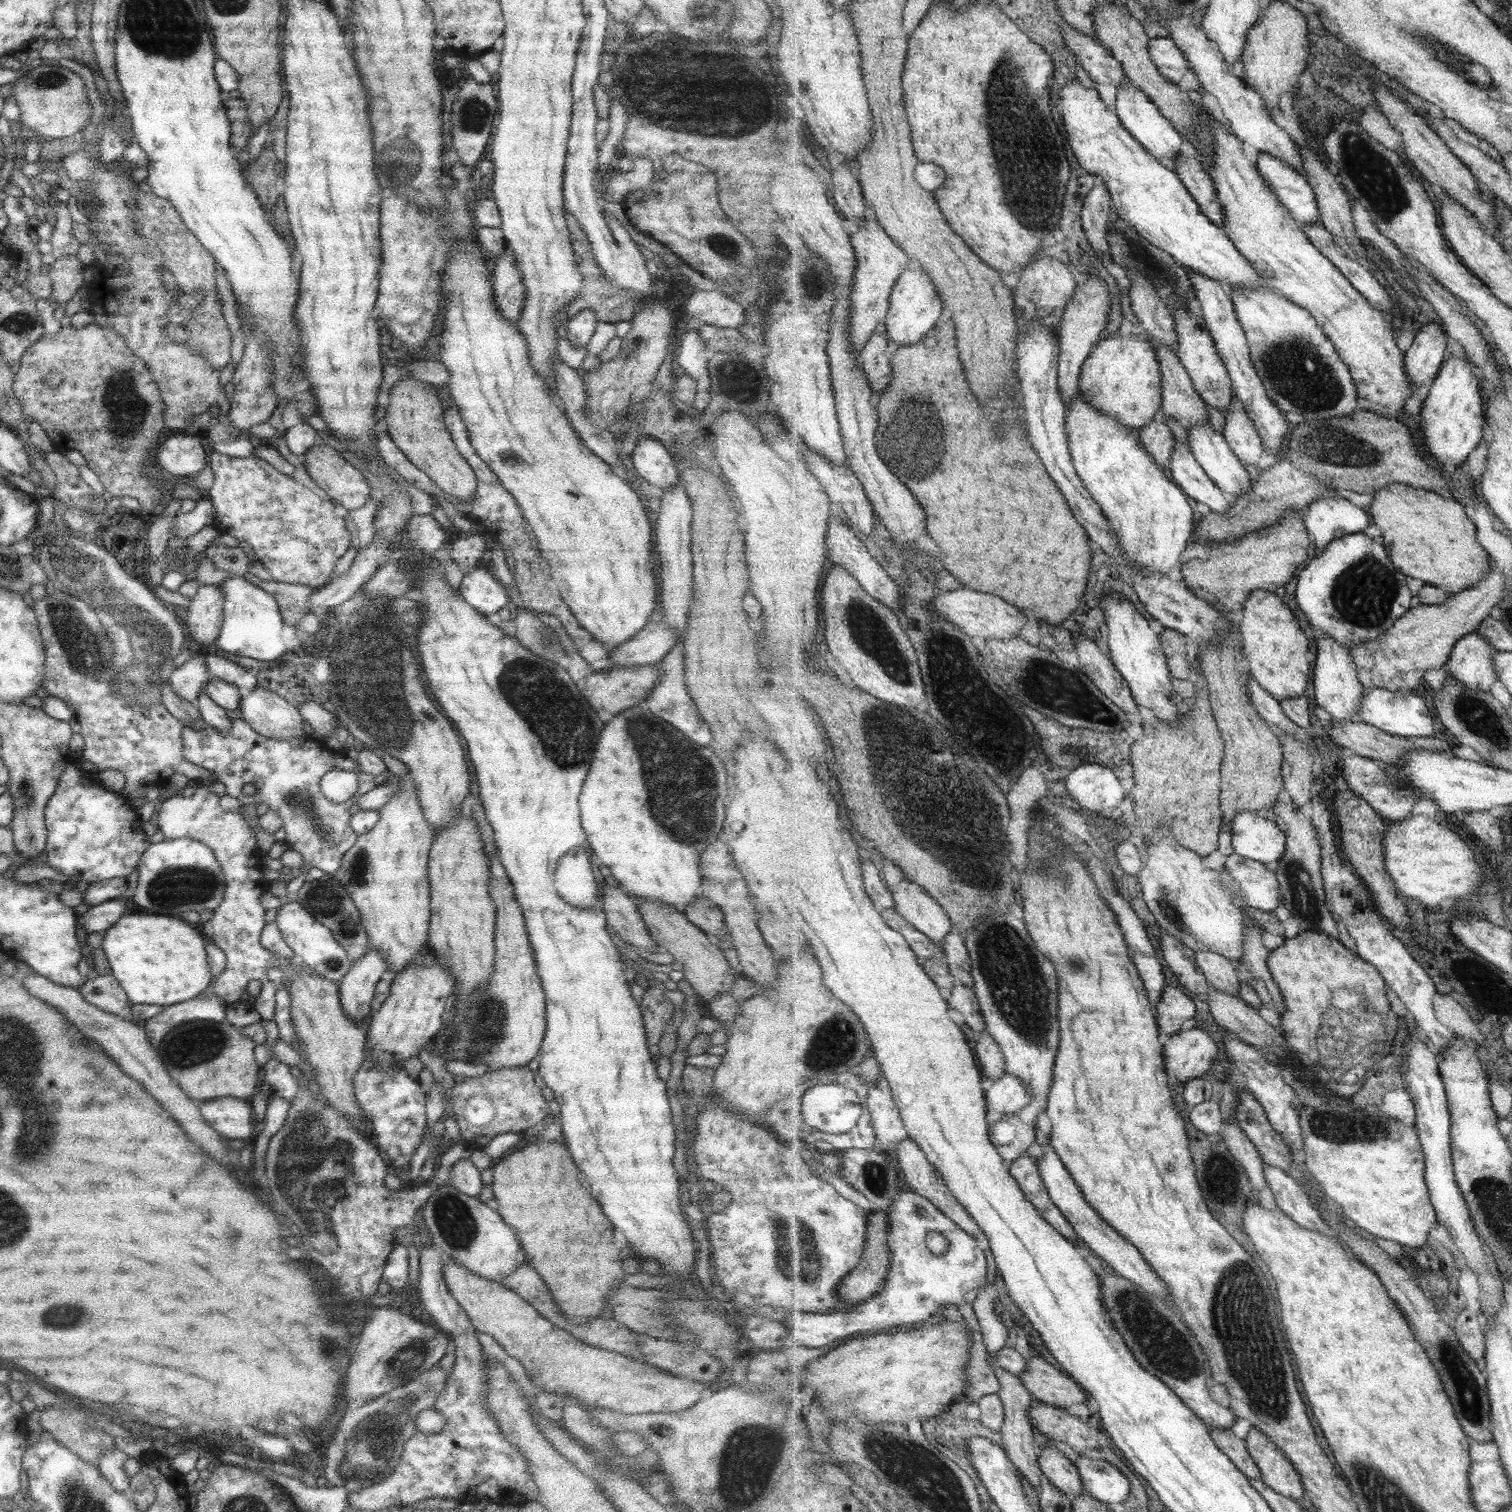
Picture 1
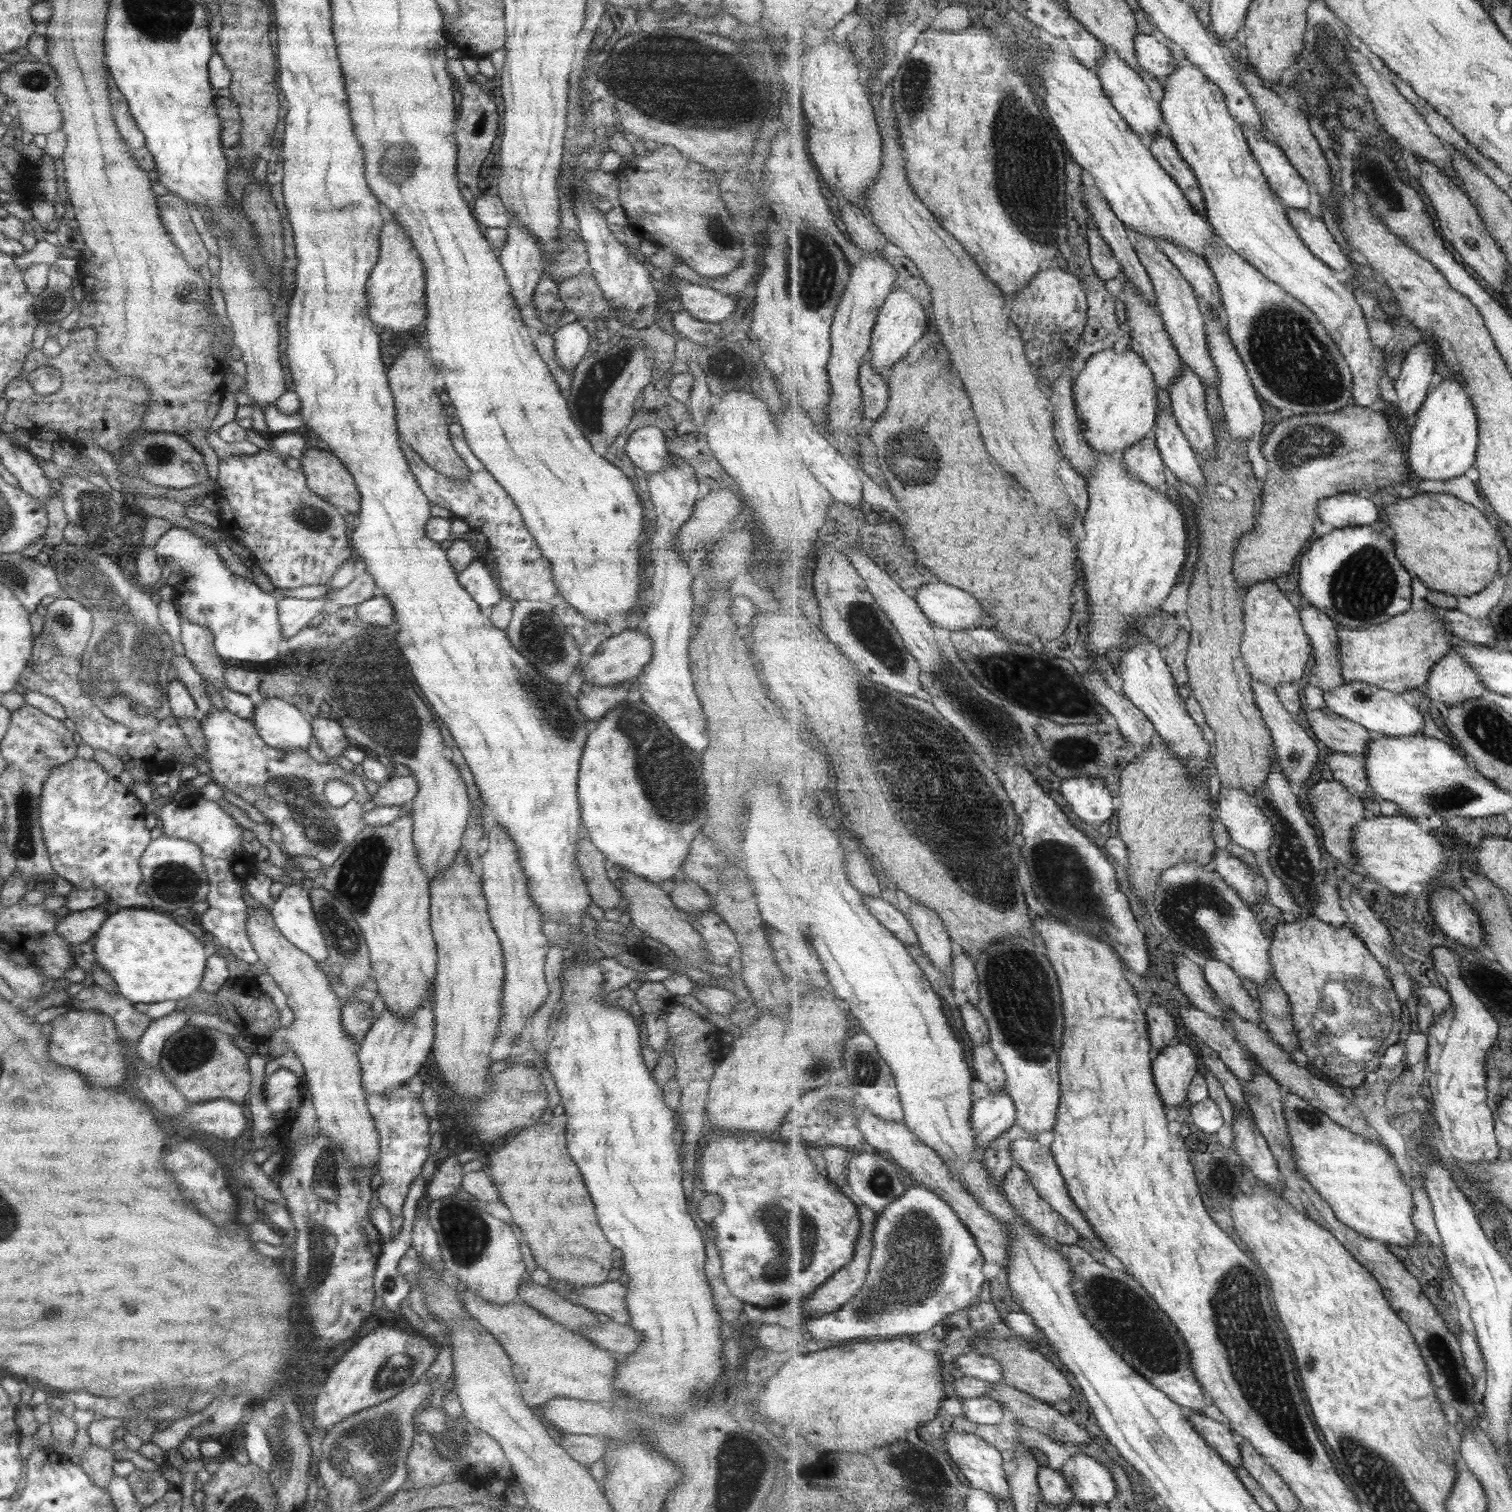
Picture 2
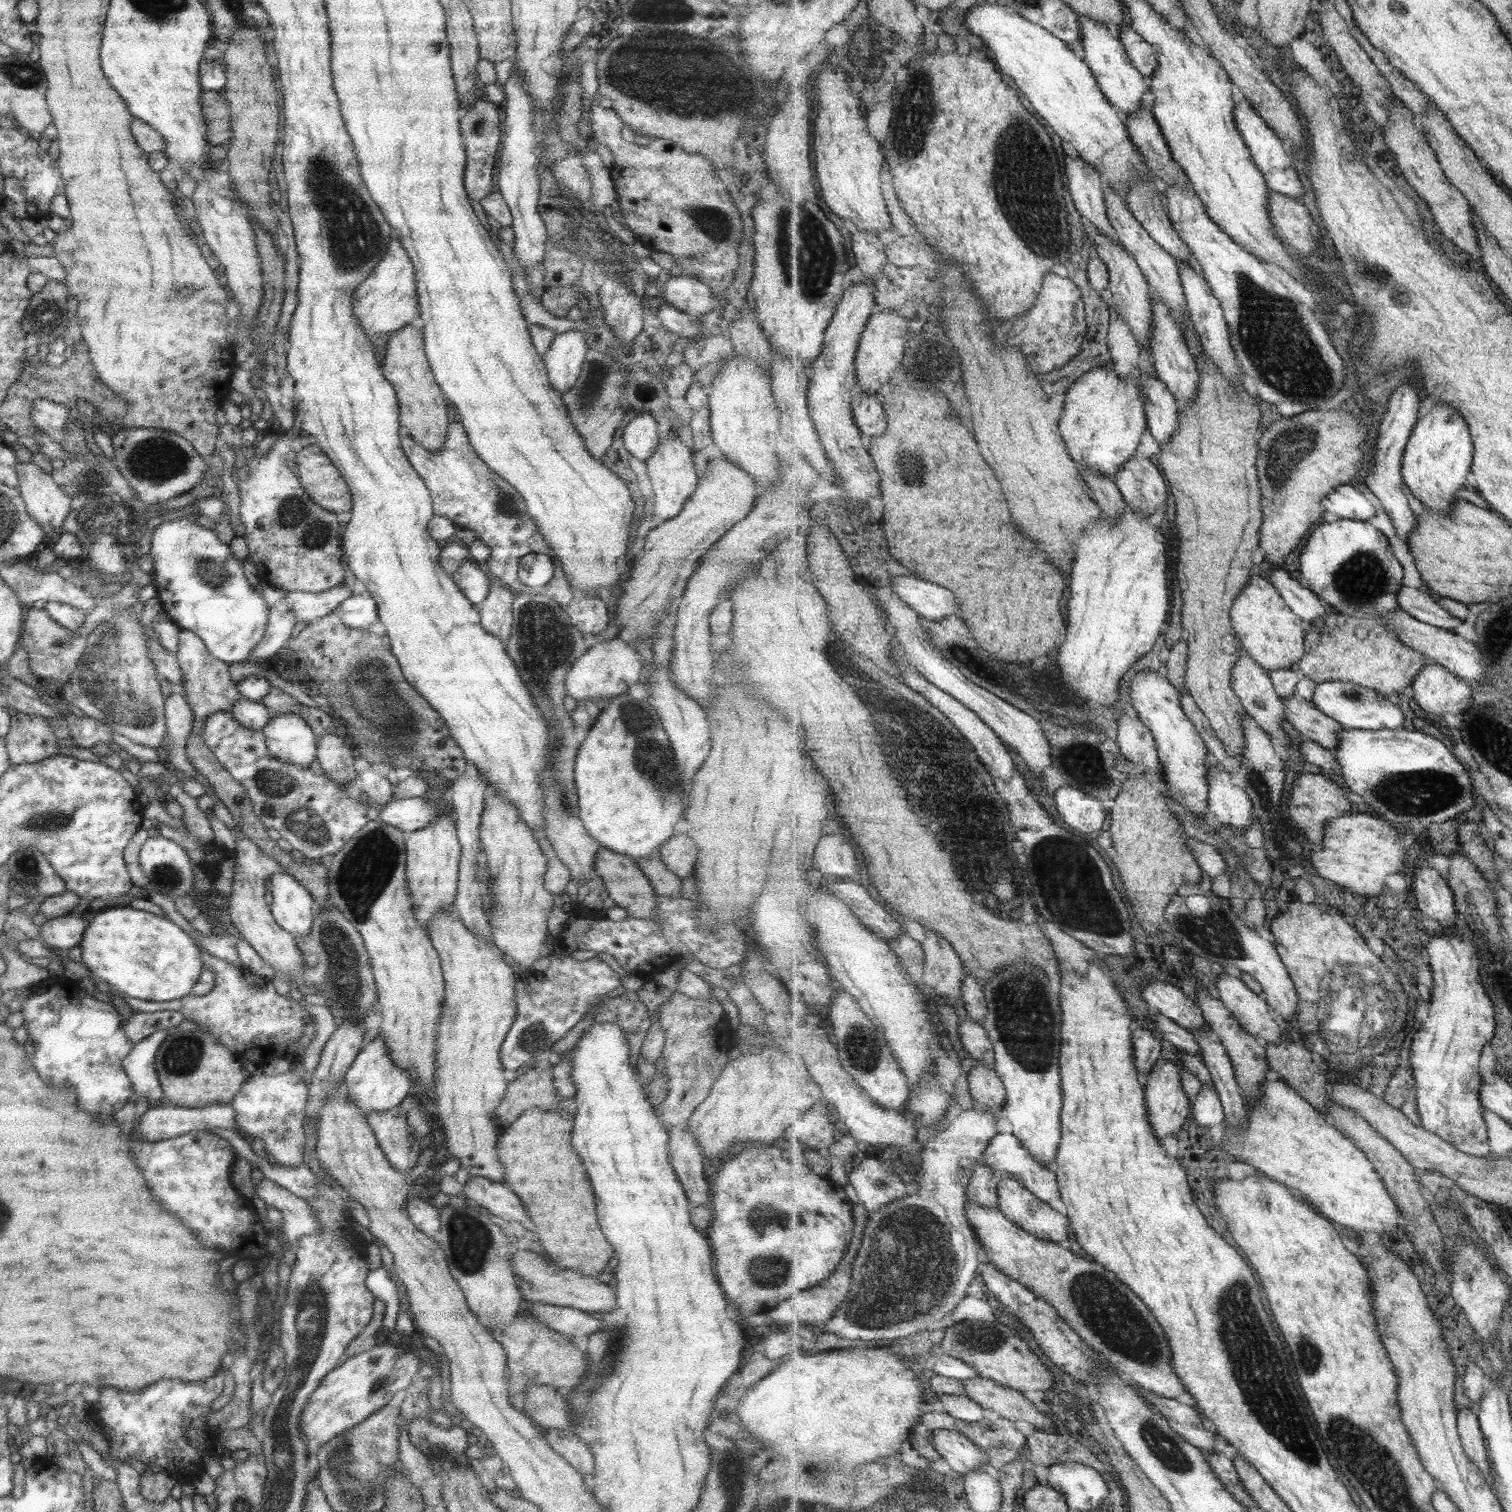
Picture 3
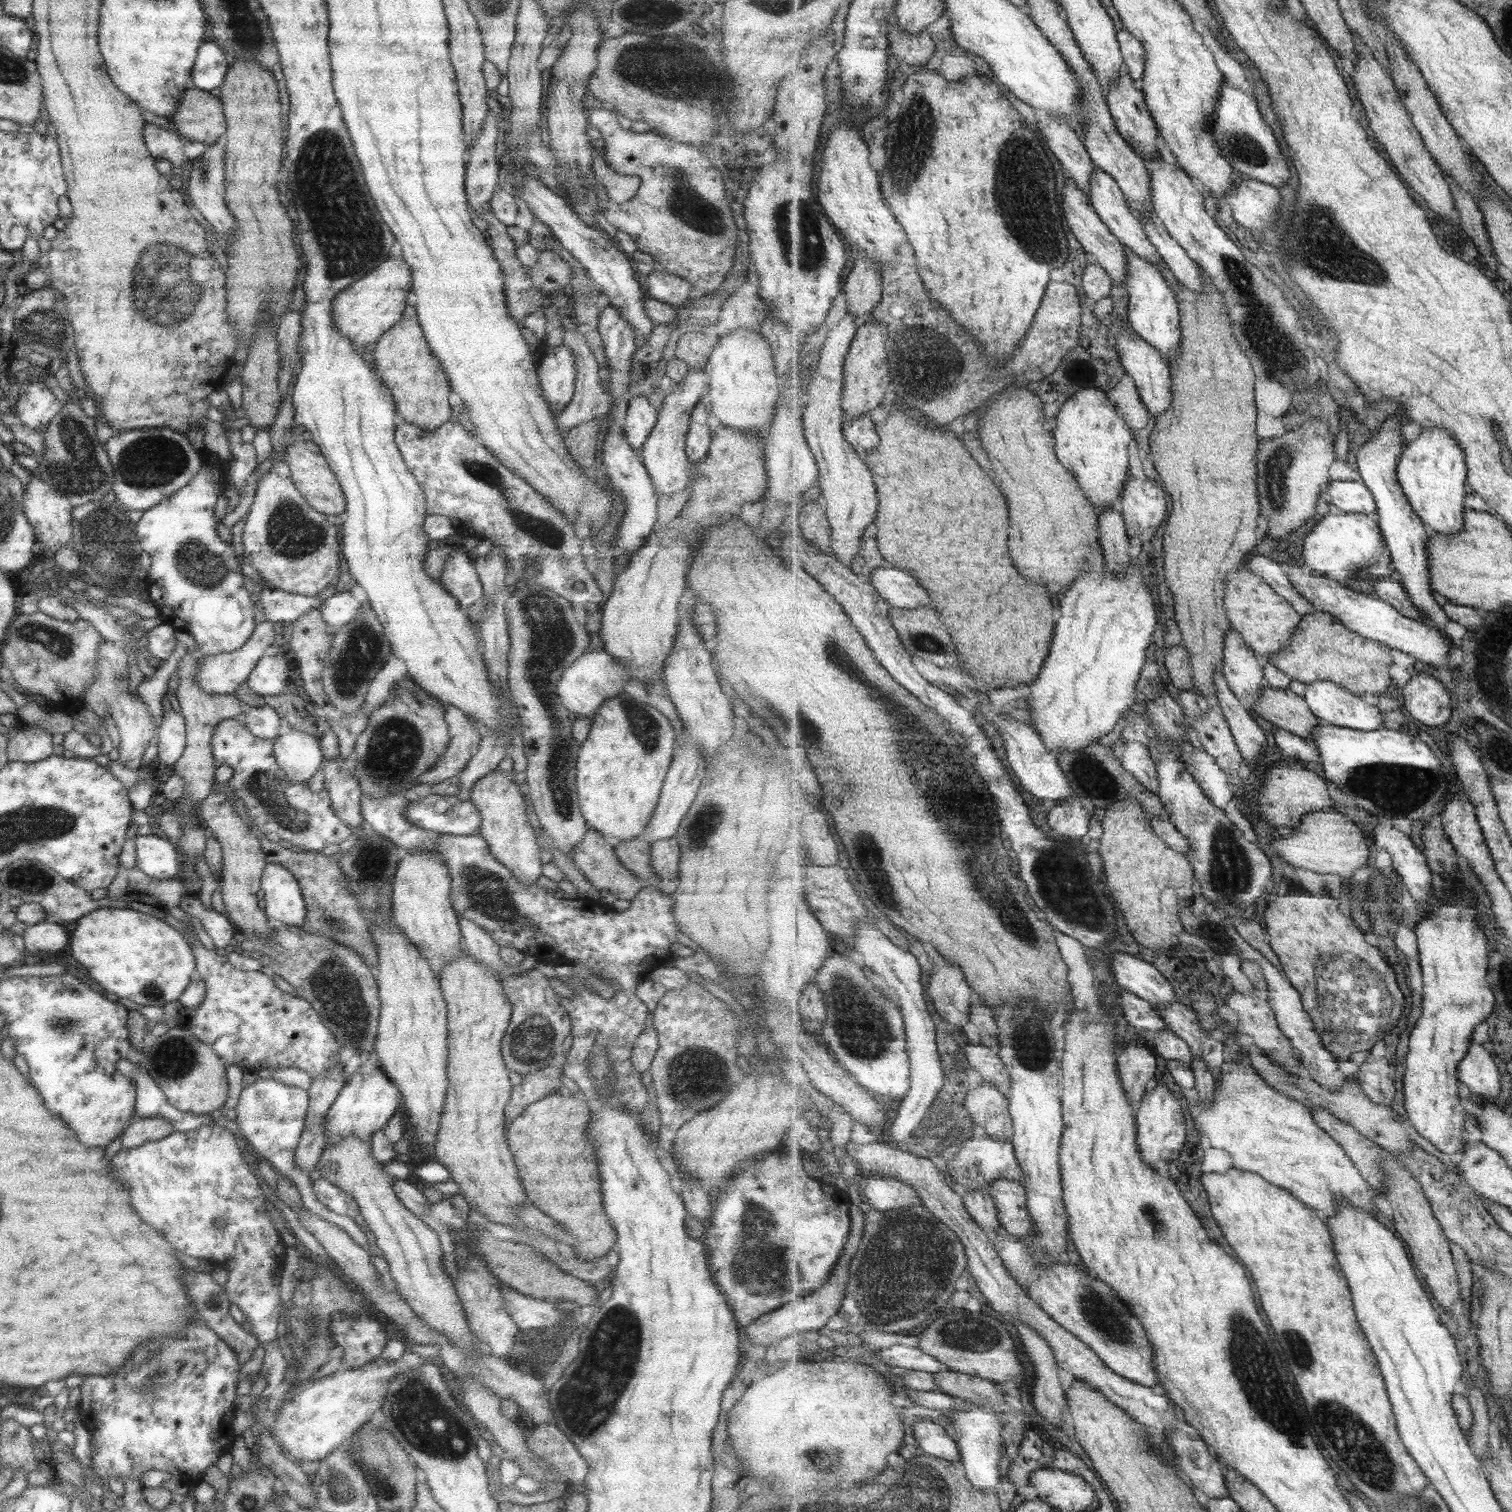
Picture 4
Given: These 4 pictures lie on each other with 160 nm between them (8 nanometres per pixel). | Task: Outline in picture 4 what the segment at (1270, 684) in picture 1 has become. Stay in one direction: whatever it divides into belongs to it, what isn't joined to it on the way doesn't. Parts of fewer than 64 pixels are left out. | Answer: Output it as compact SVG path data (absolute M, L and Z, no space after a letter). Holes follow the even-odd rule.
M1246 568L1227 577L1225 603L1232 626L1264 659L1285 650L1290 645L1290 640L1304 617L1283 595L1275 592L1262 576Z

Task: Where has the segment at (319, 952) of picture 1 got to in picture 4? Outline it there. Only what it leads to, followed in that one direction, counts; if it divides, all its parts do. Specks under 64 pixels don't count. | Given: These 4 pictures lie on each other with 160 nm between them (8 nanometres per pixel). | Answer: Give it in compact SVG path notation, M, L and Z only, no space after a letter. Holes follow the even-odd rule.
M267 863L260 874L260 900L265 904L264 914L269 922L279 922L288 927L298 928L305 918L305 903L301 897L297 879L281 865Z

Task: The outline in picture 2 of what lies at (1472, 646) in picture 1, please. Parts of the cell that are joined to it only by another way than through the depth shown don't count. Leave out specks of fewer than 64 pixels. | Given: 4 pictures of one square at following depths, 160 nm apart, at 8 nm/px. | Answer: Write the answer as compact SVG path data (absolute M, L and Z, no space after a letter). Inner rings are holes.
M1451 650L1434 666L1426 694L1439 706L1455 706L1471 698L1479 698L1487 688L1461 651Z

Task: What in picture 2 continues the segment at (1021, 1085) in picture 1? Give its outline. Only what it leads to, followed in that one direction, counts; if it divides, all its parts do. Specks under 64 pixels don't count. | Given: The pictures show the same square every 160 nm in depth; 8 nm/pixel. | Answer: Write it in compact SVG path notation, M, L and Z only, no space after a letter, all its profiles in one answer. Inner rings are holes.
M1004 1087L995 1094L975 1099L971 1113L975 1140L980 1150L986 1151L993 1141L1016 1124L1018 1107Z

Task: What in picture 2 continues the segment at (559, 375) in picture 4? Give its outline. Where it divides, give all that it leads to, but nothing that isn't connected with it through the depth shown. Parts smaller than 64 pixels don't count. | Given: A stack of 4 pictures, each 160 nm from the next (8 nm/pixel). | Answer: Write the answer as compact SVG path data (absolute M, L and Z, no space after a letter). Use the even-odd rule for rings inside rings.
M577 320L560 326L552 334L554 359L562 370L572 372L585 356L590 338L589 332Z

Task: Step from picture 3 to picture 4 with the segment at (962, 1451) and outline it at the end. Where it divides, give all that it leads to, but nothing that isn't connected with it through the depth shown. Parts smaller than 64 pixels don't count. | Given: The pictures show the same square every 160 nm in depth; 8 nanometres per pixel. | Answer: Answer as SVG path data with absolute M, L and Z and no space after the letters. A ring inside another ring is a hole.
M917 1419L912 1424L914 1437L926 1455L951 1462L960 1462L961 1451L953 1434L942 1425L929 1419Z

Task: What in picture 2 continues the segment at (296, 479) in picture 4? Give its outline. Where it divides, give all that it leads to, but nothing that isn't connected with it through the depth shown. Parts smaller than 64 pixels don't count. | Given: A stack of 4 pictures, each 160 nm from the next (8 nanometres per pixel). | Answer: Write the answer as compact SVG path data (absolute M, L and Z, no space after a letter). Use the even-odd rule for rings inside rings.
M315 447L307 448L298 459L304 486L333 508L358 512L359 493L345 466L331 453Z

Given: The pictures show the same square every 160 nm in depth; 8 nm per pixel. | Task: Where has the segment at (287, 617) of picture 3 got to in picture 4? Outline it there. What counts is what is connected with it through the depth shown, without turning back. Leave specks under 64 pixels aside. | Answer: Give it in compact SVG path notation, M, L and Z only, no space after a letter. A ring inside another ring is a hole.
M265 620L254 626L249 638L237 650L218 655L197 655L194 682L205 694L232 694L246 682L254 664L265 654L268 646L271 646L273 637L273 625Z

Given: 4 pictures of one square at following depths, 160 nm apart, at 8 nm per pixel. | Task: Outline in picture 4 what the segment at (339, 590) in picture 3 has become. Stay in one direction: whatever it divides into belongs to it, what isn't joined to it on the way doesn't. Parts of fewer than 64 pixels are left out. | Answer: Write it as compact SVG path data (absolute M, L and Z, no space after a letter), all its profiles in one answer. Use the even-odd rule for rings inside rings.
M264 586L257 594L257 602L263 612L263 620L271 623L290 624L301 614L313 607L317 608L320 600L315 596L291 594L283 590L269 589Z

